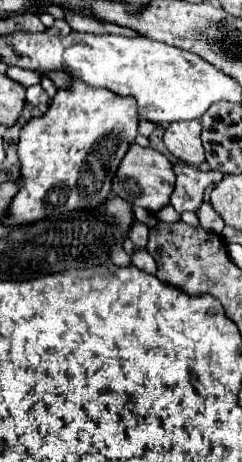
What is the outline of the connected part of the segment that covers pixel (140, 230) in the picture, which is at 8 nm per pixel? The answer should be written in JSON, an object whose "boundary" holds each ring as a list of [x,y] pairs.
{"boundary":[[[135,222],[133,228],[131,228],[131,234],[129,234],[131,242],[139,248],[145,248],[145,242],[147,242],[147,226],[141,224],[141,222]]]}

